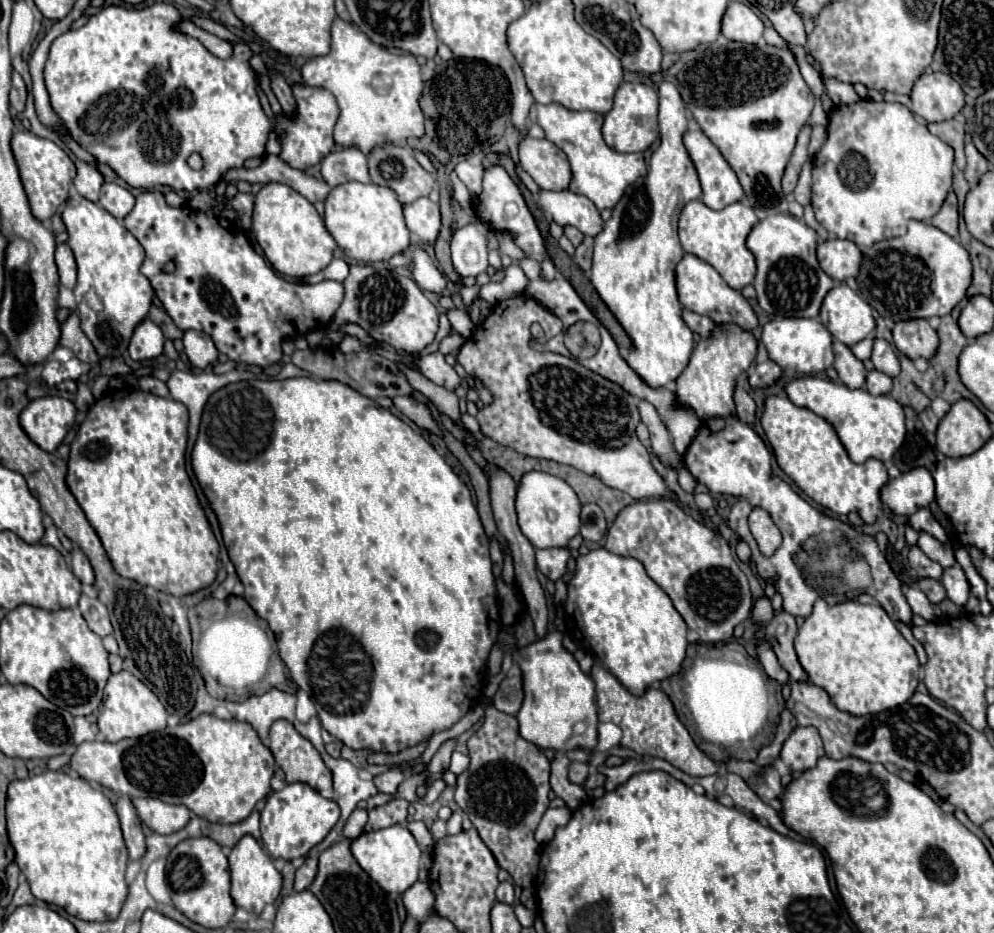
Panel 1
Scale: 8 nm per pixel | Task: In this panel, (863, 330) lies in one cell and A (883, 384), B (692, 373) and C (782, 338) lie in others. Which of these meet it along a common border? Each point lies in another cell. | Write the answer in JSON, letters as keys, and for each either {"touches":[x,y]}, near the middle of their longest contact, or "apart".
{"A":"apart","B":"apart","C":{"touches":[825,327]}}

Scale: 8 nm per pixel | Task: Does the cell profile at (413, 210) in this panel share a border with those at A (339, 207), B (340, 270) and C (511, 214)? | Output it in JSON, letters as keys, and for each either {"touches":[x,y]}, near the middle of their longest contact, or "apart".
{"A":{"touches":[405,223]},"B":"apart","C":"apart"}

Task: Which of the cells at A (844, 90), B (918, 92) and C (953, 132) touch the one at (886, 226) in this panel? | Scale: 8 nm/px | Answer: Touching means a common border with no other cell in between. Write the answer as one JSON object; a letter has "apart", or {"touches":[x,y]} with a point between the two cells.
{"A":{"touches":[847,103]},"B":{"touches":[917,117]},"C":{"touches":[942,141]}}

